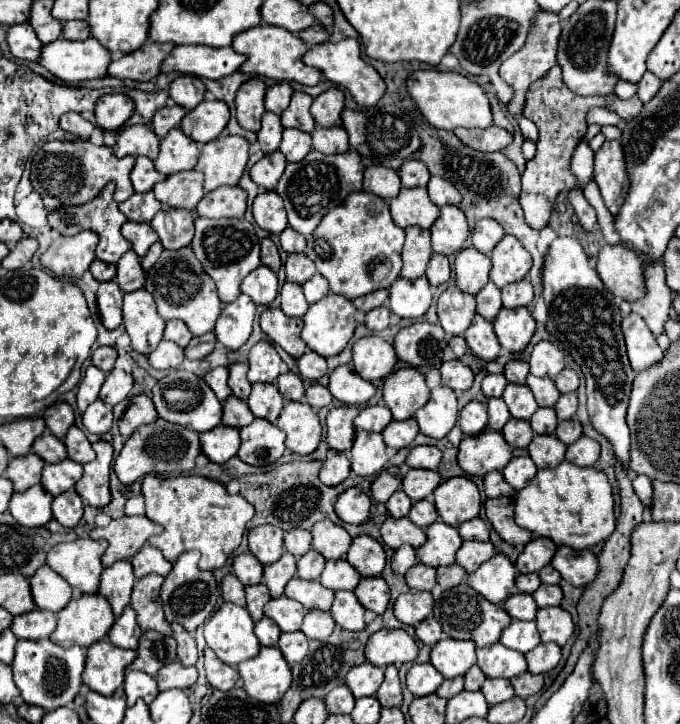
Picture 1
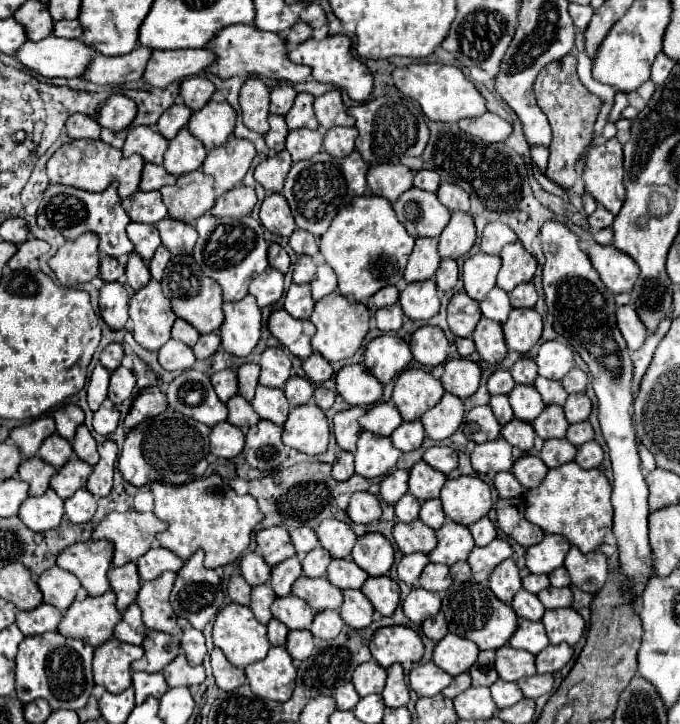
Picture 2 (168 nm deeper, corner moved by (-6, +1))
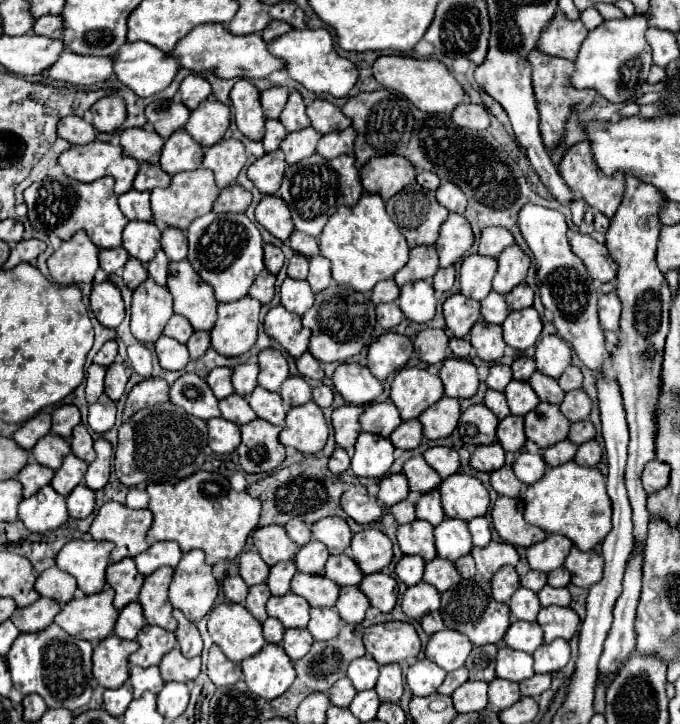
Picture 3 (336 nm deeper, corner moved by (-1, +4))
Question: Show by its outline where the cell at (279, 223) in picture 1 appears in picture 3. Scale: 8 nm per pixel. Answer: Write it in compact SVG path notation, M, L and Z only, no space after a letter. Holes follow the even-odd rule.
M262 196L260 204L256 206L256 220L280 240L286 240L294 230L290 210L284 200L280 200L280 196Z

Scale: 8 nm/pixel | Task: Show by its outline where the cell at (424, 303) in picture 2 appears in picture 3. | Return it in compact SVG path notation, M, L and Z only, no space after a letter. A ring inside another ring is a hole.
M428 280L408 282L400 290L398 306L404 312L404 316L414 320L414 322L428 322L428 320L432 320L434 312L436 312L432 284Z

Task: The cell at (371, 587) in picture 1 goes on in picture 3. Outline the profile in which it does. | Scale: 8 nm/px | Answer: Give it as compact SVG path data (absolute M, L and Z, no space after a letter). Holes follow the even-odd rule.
M378 572L364 576L364 580L360 582L360 590L380 612L390 612L398 600L398 582L390 574Z

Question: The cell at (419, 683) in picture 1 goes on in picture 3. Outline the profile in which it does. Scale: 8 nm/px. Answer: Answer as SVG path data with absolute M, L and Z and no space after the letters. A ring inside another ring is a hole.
M418 660L408 668L406 682L414 696L428 696L438 690L438 686L444 682L444 676L446 672L432 660Z

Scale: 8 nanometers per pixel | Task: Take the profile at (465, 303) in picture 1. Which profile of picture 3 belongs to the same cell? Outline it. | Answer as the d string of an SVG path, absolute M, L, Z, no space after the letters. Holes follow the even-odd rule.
M454 294L444 302L444 318L446 328L452 330L454 336L464 338L480 318L480 302L470 300L462 294Z

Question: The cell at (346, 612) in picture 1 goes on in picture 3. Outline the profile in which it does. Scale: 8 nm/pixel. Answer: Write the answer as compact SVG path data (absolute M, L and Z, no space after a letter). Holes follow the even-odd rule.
M358 586L340 588L340 598L336 602L336 610L338 610L338 614L344 622L360 624L364 620L364 614L366 614L368 606L370 606L370 602Z

